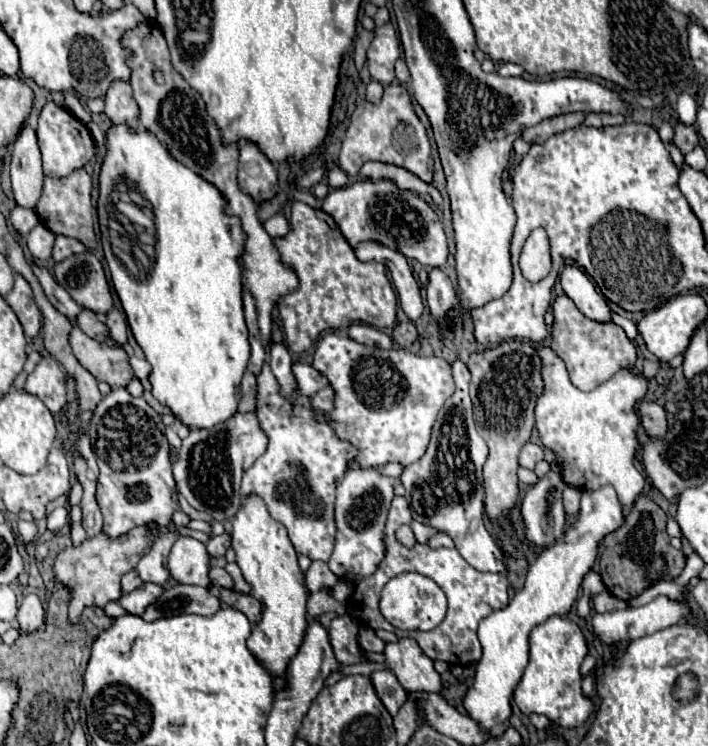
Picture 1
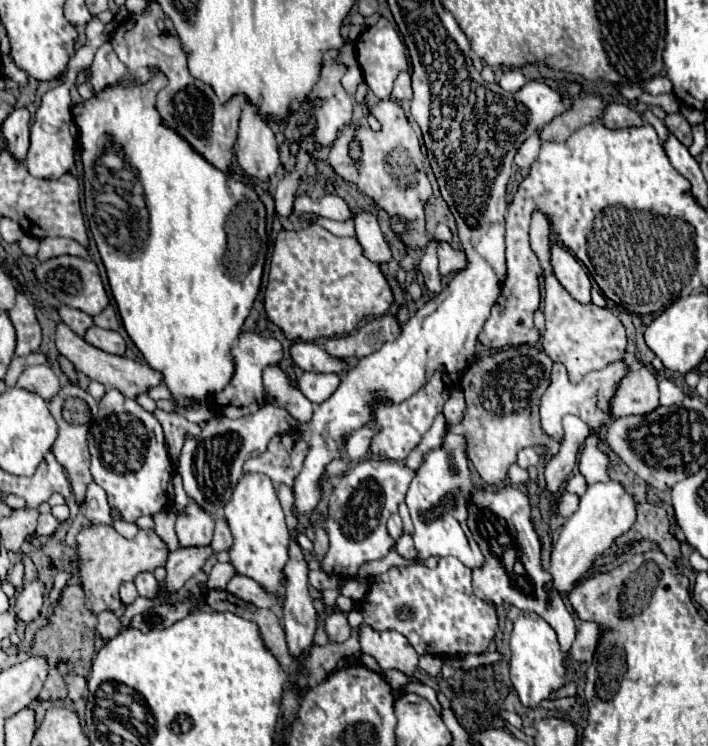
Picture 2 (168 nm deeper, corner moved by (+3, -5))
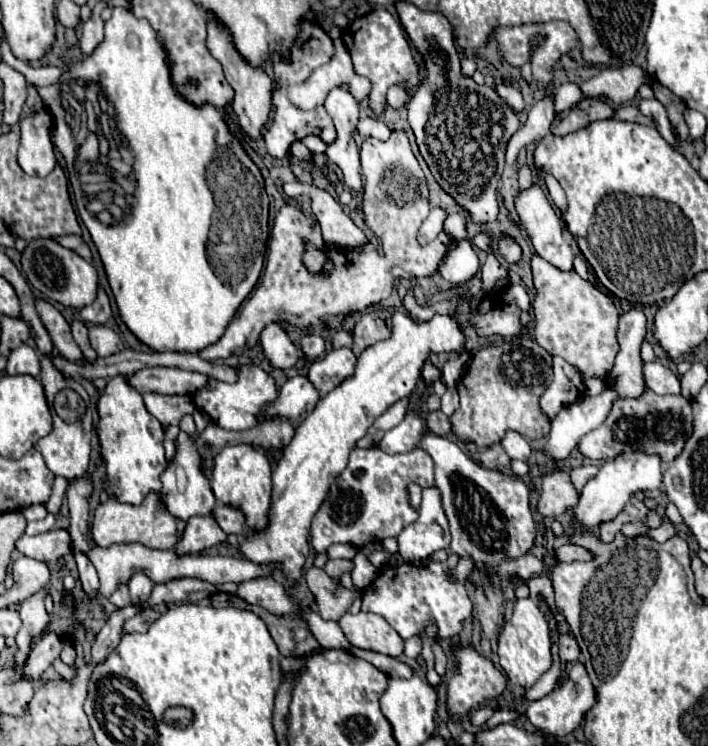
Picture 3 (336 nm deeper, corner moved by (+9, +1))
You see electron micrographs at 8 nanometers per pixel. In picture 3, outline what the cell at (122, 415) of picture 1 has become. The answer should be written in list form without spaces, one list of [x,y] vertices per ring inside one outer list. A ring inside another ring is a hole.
[[[115,376],[109,380],[107,388],[101,392],[97,410],[99,452],[107,470],[109,494],[117,496],[125,504],[137,506],[151,490],[161,492],[159,474],[165,470],[167,462],[163,450],[163,426],[147,412],[143,396],[129,384],[129,376]]]

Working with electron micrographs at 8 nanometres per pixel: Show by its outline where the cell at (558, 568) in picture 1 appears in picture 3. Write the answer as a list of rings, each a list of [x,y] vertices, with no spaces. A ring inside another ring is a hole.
[[[623,452],[619,456],[615,456],[613,460],[607,460],[599,474],[589,480],[581,492],[579,504],[575,506],[575,518],[577,522],[581,522],[581,526],[585,526],[587,530],[597,530],[597,526],[601,522],[613,520],[629,502],[631,494],[639,492],[639,490],[647,490],[647,488],[661,488],[661,480],[663,480],[663,462],[659,454],[645,454],[645,452]]]

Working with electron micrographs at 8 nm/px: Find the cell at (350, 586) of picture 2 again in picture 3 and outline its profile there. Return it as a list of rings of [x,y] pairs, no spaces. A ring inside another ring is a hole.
[[[358,549],[355,558],[353,558],[353,570],[351,572],[353,584],[363,590],[363,588],[367,588],[367,586],[375,580],[377,572],[379,572],[379,570],[371,564],[371,560]]]

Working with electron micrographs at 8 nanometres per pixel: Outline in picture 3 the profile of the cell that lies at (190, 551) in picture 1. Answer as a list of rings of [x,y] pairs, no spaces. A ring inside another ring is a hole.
[[[179,432],[179,436],[177,436],[175,456],[173,456],[173,460],[167,462],[167,468],[161,474],[161,482],[163,482],[161,498],[167,506],[167,510],[175,518],[189,520],[193,514],[211,514],[211,510],[217,504],[213,490],[209,486],[209,480],[205,476],[205,470],[201,466],[201,454],[195,446],[195,440],[193,440],[193,436],[185,434],[185,432]]]

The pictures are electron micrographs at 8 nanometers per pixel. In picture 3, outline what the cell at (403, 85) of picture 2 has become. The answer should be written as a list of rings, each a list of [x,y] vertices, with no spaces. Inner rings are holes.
[[[393,86],[393,90],[389,90],[389,94],[387,94],[387,104],[395,110],[401,110],[405,106],[405,102],[407,102],[405,90],[401,90],[399,86]]]

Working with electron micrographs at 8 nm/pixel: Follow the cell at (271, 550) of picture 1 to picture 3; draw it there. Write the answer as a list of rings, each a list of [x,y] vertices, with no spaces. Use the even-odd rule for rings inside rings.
[[[253,444],[225,446],[215,456],[211,486],[217,500],[223,500],[223,504],[241,506],[247,516],[247,526],[265,526],[265,514],[269,512],[271,494],[271,464],[261,448]]]

